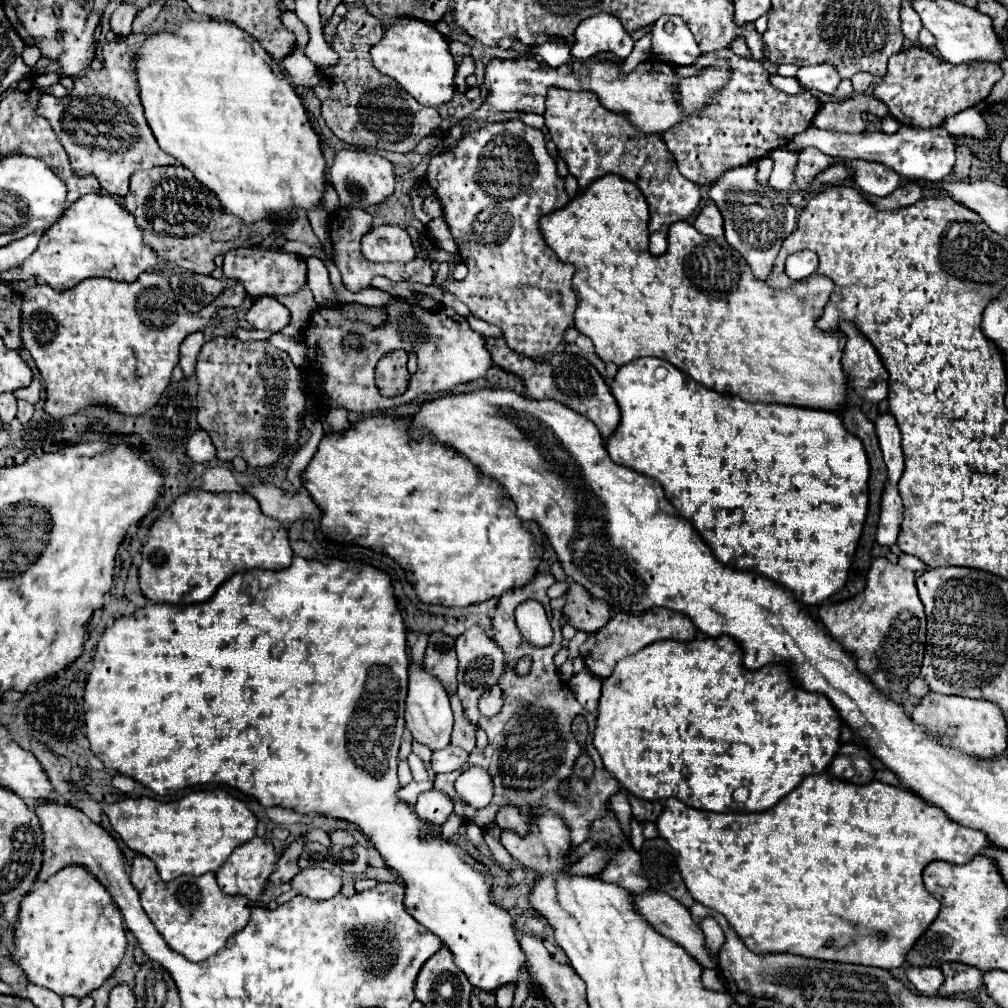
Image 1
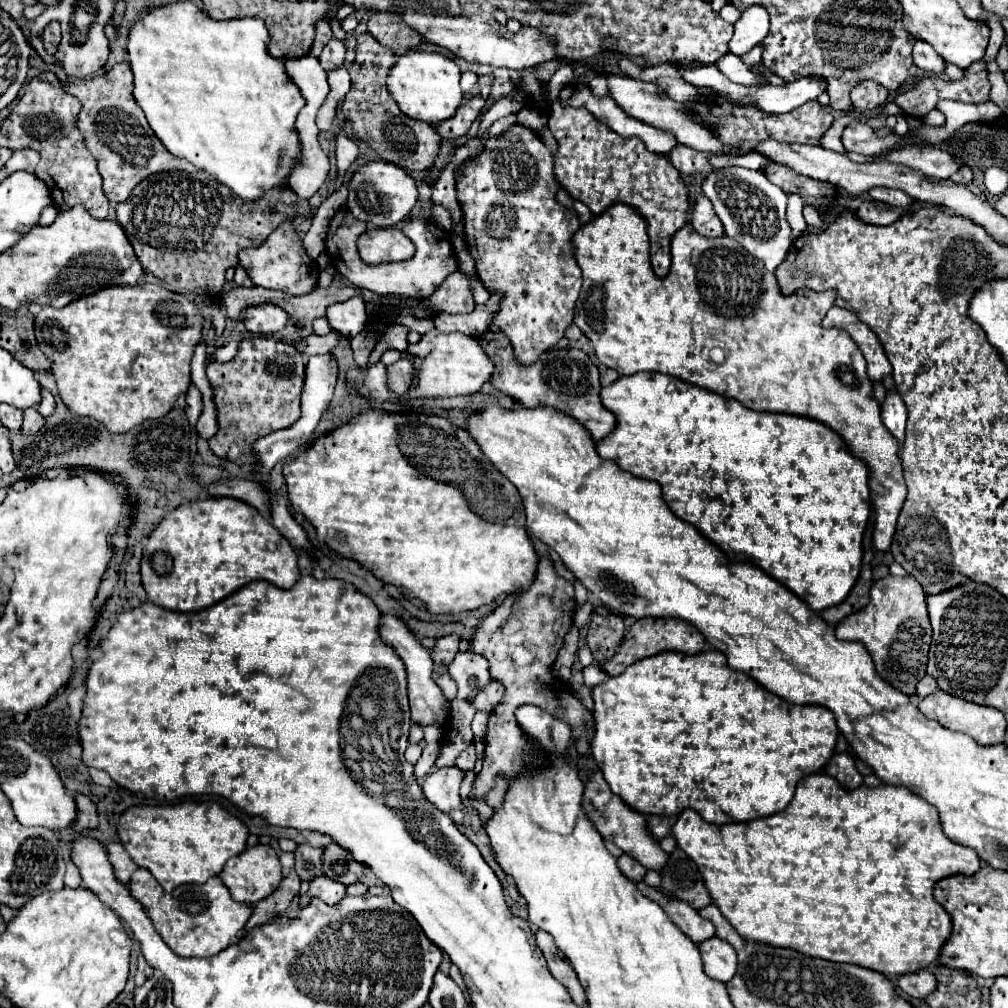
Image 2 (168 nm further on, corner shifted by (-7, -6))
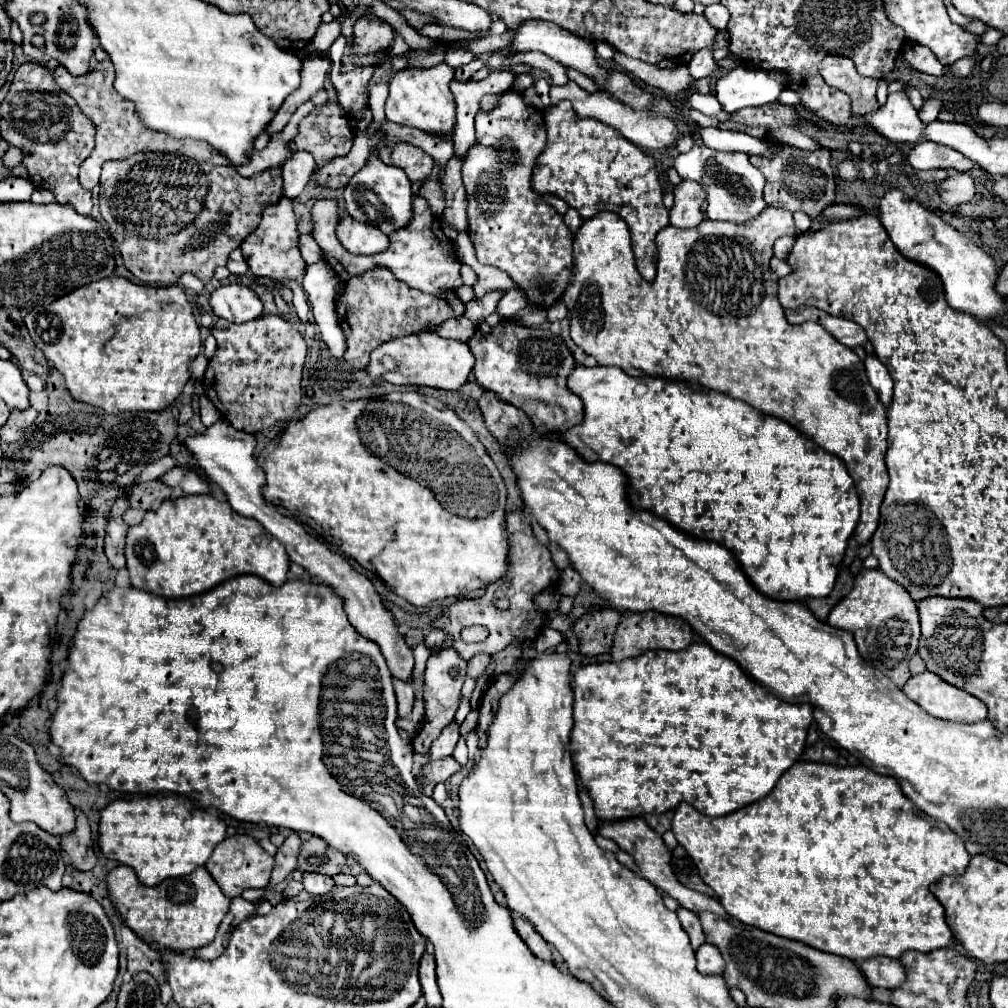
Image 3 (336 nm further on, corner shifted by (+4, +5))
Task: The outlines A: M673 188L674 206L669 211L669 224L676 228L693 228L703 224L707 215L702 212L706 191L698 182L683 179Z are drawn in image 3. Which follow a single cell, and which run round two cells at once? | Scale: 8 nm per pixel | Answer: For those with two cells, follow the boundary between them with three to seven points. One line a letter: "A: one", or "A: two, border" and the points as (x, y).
A: one

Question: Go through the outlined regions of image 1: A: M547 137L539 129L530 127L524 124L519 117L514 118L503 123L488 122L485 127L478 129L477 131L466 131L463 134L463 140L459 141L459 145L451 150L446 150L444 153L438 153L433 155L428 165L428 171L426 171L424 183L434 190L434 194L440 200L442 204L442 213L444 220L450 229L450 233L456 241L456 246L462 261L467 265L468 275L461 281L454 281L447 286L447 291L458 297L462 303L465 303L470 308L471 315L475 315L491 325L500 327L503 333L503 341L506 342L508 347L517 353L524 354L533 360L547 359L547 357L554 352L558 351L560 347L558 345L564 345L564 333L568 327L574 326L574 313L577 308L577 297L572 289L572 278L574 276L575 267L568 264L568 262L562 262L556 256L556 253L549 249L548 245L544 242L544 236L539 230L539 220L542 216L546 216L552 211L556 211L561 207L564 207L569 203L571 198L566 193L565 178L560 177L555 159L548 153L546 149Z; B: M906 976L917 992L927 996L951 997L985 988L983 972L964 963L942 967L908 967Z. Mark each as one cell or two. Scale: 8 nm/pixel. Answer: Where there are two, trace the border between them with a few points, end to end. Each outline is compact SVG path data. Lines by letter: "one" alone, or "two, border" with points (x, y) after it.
A: one
B: two, border (939, 967), (943, 973), (944, 980), (937, 990), (937, 995)

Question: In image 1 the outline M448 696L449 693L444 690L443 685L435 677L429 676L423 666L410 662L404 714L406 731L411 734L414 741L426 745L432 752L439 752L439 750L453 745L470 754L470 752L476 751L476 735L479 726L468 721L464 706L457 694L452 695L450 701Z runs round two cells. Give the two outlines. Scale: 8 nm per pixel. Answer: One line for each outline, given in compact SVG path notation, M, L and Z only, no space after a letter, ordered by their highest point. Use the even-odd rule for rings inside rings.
M410 662L409 684L405 699L405 728L414 741L426 745L432 752L439 752L451 745L455 720L448 696L449 693L444 690L443 685L435 677L429 676L423 666Z
M457 694L450 697L450 706L455 720L451 736L451 745L462 748L470 754L470 752L476 751L476 735L479 726L468 721L464 712L464 706Z

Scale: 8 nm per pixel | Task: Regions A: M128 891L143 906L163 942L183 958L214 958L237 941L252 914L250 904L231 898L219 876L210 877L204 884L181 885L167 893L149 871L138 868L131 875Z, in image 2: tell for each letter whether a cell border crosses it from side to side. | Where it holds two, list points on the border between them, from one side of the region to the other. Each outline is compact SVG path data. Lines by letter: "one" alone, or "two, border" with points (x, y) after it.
A: one

